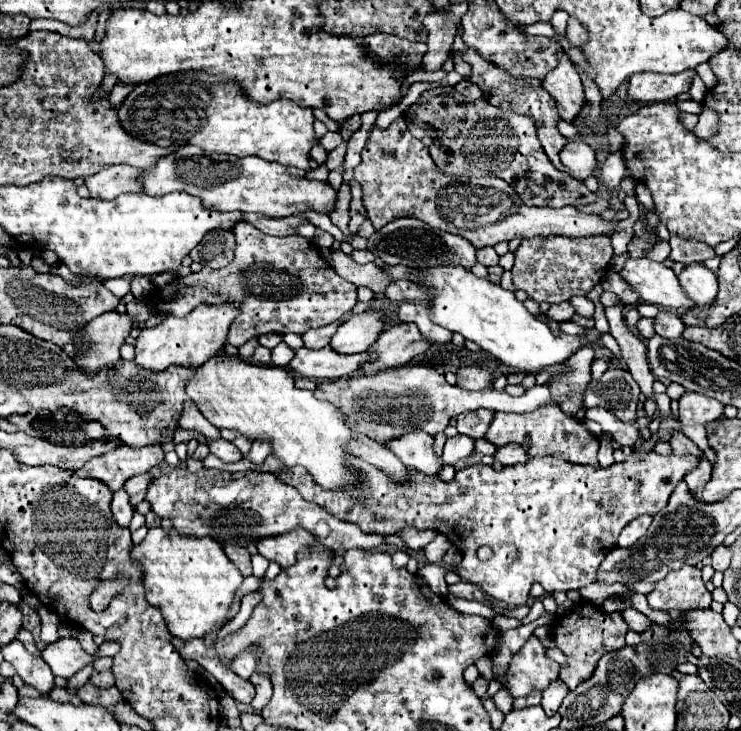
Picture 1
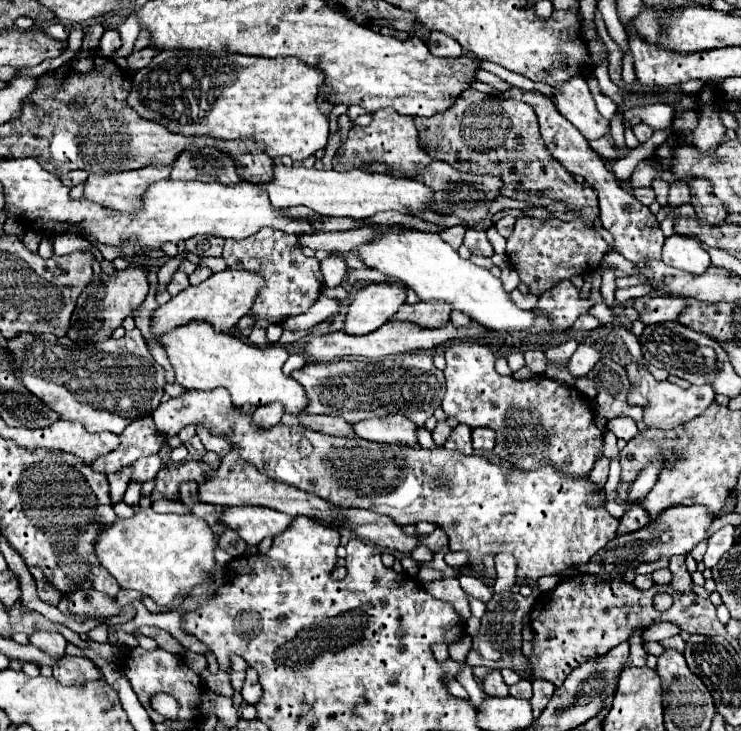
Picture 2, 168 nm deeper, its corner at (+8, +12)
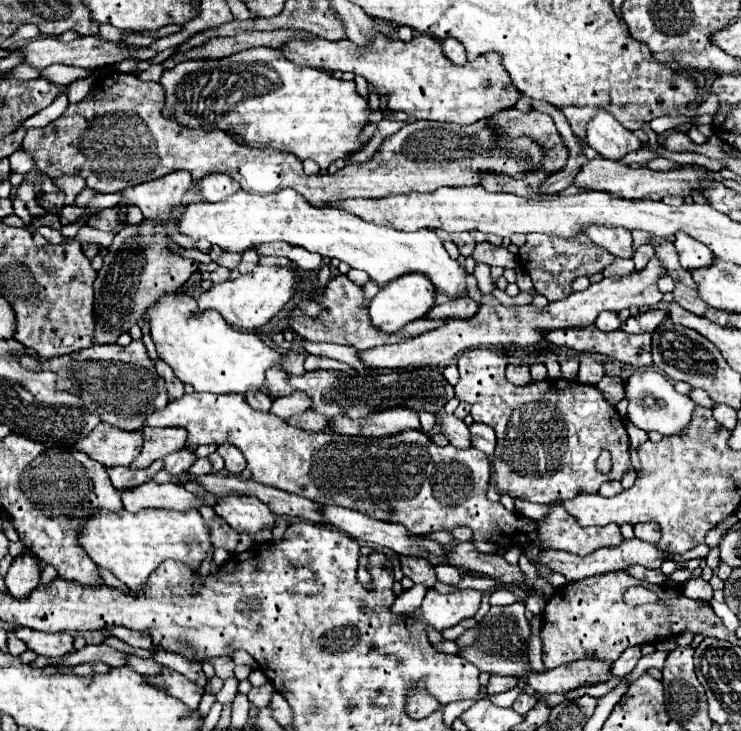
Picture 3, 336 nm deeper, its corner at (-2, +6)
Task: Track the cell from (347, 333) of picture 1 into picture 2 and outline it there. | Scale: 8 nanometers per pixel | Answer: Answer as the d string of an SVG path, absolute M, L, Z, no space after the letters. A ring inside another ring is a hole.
M378 282L360 288L346 316L346 334L360 336L378 330L406 302L406 286L398 282Z

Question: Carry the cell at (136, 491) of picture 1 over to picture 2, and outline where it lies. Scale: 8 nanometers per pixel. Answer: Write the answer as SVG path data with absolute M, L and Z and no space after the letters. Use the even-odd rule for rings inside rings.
M152 454L152 456L146 456L146 458L140 458L136 460L136 464L132 464L132 480L136 482L146 482L150 478L154 478L158 474L158 470L162 468L164 460L160 454Z

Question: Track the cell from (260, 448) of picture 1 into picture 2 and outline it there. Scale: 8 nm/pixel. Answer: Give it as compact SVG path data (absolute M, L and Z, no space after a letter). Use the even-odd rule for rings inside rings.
M272 402L272 404L264 404L264 406L256 408L252 416L254 416L254 422L258 426L272 428L272 426L276 426L280 422L282 414L284 414L284 406L280 402Z

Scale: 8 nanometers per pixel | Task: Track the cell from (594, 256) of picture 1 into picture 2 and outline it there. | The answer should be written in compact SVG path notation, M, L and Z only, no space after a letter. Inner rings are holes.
M518 218L512 236L508 238L506 256L510 266L518 272L522 284L530 288L530 294L540 296L552 284L574 274L588 274L598 268L604 254L608 252L606 240L592 230L582 218L572 222L564 220L538 220L538 218Z

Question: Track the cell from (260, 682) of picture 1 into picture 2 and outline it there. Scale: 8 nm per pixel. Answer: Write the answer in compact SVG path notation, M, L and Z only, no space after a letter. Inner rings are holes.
M254 668L246 670L246 682L242 688L242 696L248 704L258 704L258 700L262 698L262 686L258 682L258 674Z

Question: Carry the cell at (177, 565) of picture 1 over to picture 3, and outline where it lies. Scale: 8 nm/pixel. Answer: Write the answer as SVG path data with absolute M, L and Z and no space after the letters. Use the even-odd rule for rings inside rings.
M140 510L140 512L118 512L94 514L82 534L78 544L84 546L86 554L102 568L110 570L118 580L122 580L132 592L140 592L148 582L148 576L166 560L178 560L192 570L198 570L206 560L210 542L210 528L204 524L198 510L174 512L174 510Z

